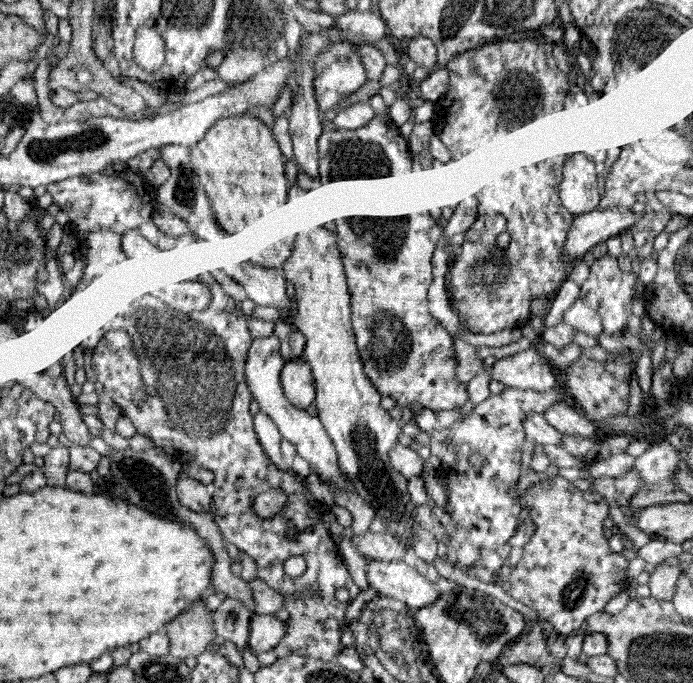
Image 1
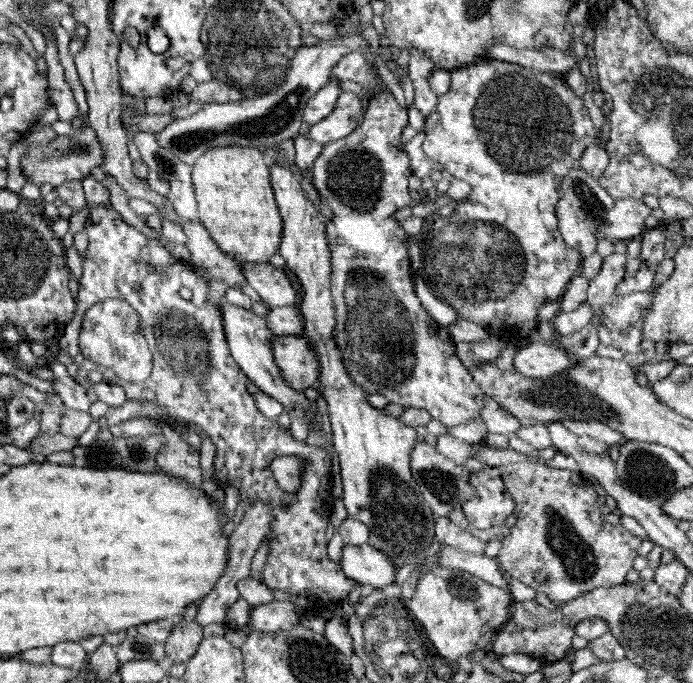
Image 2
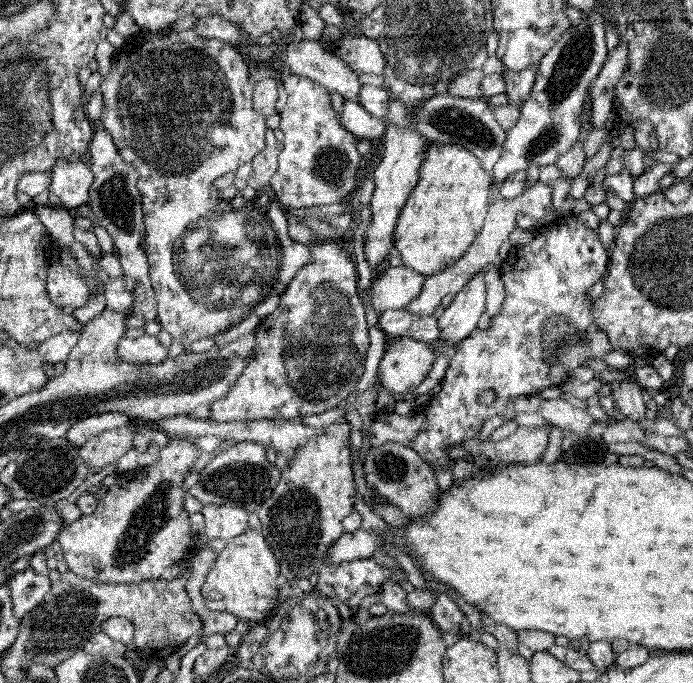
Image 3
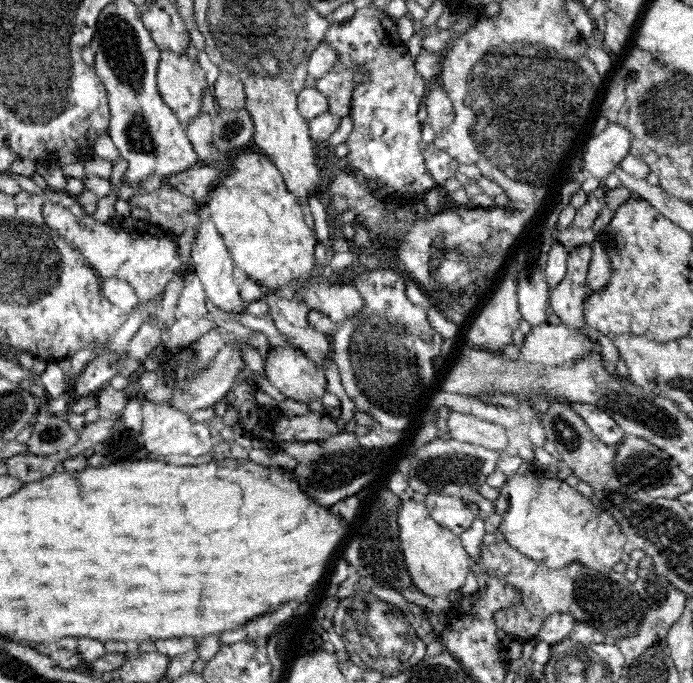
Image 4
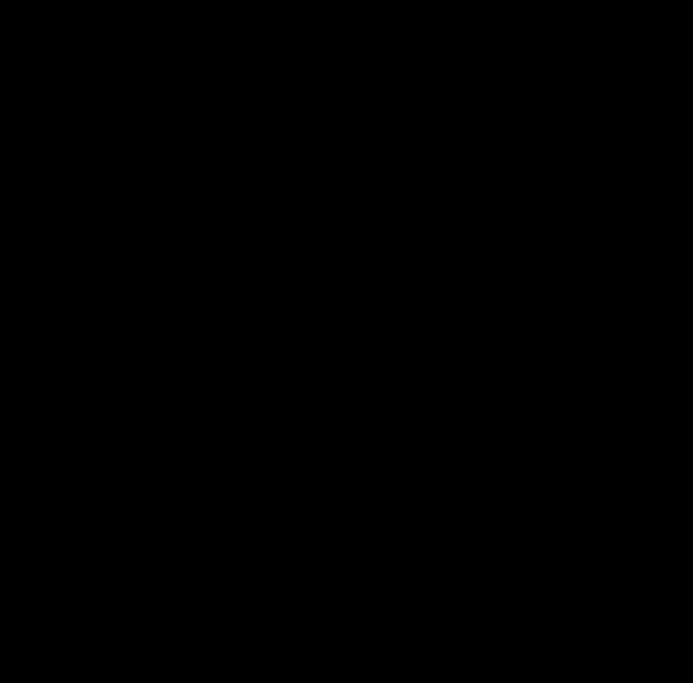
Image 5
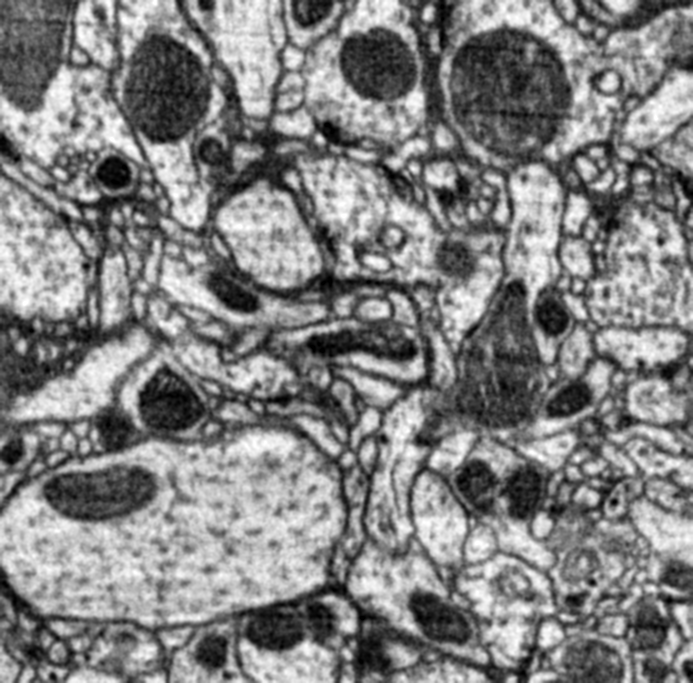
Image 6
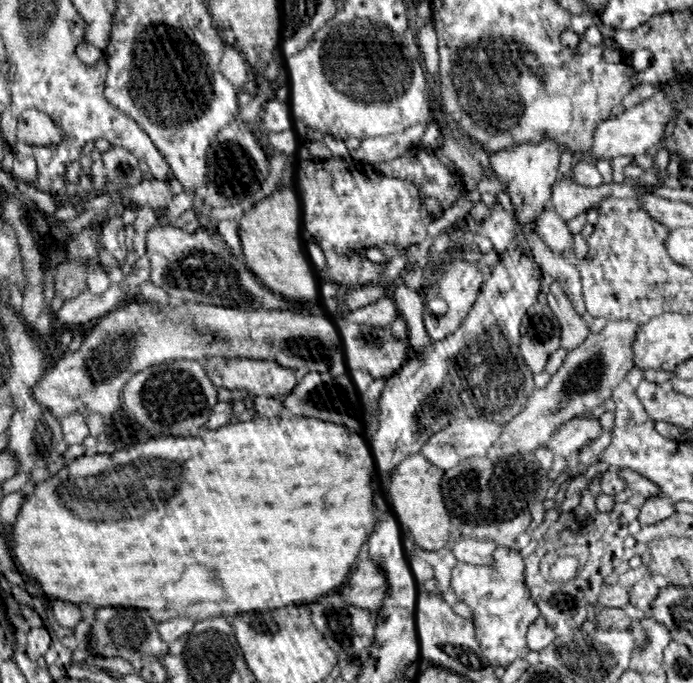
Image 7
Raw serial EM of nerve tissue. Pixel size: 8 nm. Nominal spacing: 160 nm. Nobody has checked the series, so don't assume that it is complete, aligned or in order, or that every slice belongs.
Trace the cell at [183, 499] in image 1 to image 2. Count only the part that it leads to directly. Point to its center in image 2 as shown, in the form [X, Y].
[176, 458]

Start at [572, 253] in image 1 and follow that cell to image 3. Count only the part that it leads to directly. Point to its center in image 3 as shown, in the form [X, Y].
[70, 180]

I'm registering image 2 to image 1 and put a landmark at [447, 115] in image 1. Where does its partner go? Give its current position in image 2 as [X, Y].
[449, 129]

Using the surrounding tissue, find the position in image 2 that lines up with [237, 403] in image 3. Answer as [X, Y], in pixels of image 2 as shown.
[462, 406]

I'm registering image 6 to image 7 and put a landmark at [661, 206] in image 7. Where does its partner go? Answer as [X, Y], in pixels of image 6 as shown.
[665, 205]

